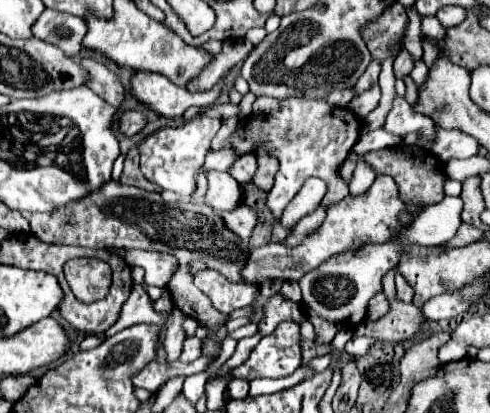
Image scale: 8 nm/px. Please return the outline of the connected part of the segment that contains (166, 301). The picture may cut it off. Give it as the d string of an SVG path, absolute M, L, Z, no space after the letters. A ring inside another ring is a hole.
M164 289L162 291L162 297L158 299L158 301L154 301L154 309L160 313L168 313L170 309L174 307L174 303L172 303L172 297L170 297L170 293L168 293L168 289Z

